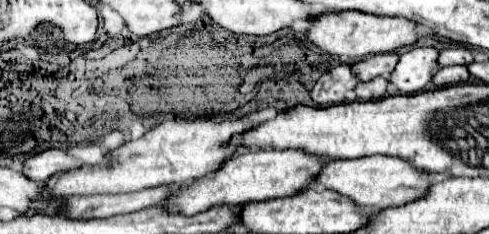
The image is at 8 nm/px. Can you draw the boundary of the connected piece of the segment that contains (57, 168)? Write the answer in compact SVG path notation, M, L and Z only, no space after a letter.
M46 150L46 152L40 152L40 154L32 156L30 160L26 160L24 174L36 182L46 182L48 178L52 178L58 172L76 170L80 166L82 166L82 162L76 160L74 156L70 156L66 150Z

